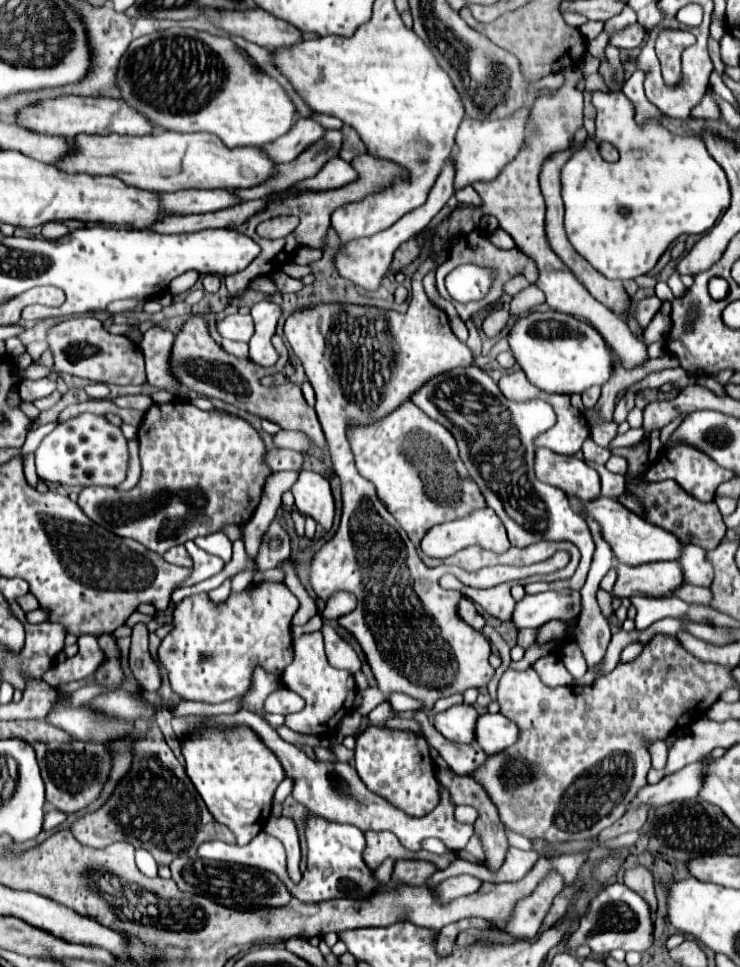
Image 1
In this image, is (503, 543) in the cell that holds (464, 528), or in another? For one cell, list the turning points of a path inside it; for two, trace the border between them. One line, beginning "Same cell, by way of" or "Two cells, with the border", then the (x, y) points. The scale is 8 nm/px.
Same cell, by way of (483, 530)

